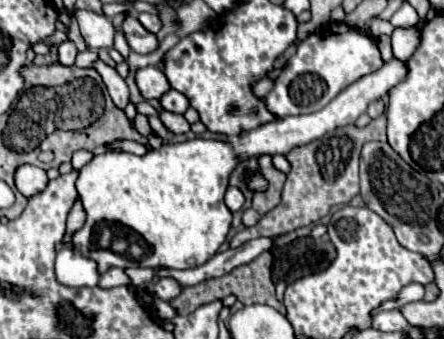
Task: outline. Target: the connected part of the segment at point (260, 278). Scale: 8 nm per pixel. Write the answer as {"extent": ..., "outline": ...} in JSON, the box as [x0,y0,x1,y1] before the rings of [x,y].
{"extent":[170,252,284,316],"outline":[[[262,252],[262,254],[260,254],[256,260],[252,260],[250,264],[238,266],[238,268],[234,268],[232,272],[228,272],[226,276],[222,276],[222,278],[210,278],[210,280],[204,280],[202,284],[186,286],[186,288],[182,290],[182,294],[176,296],[170,304],[178,310],[178,314],[188,316],[188,314],[194,312],[198,306],[210,304],[210,300],[222,300],[222,298],[234,294],[234,296],[238,298],[238,302],[242,302],[244,306],[248,306],[248,304],[268,304],[268,306],[276,308],[278,312],[284,312],[284,304],[278,302],[276,292],[274,292],[272,262],[274,262],[272,254],[270,254],[270,252]]]}

